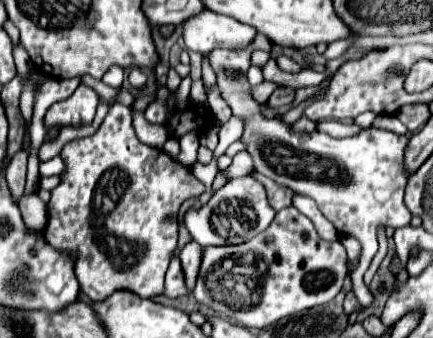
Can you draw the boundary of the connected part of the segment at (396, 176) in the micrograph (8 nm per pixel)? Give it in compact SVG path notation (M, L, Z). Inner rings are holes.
M243 47L243 49L215 49L213 53L209 53L211 67L217 73L217 87L223 95L223 99L229 103L233 115L239 115L245 119L245 133L241 139L247 143L247 153L253 157L255 169L259 173L277 181L279 185L293 189L299 195L311 197L317 203L319 211L335 225L339 235L355 235L361 241L363 251L361 251L359 267L351 273L351 279L353 279L353 293L357 295L359 303L363 307L369 307L373 303L375 295L365 287L363 273L369 269L371 259L377 253L377 227L385 225L385 227L397 229L397 227L409 225L409 221L411 221L411 213L403 203L405 185L409 181L409 173L407 173L405 163L403 163L407 137L385 131L385 129L373 129L373 127L367 127L367 129L359 131L357 135L343 137L343 139L335 139L327 133L317 133L317 131L299 135L299 133L293 133L289 129L289 125L285 125L279 117L277 119L263 119L259 113L261 105L249 95L251 85L247 83L247 69L251 65L251 51L253 51L251 47Z

